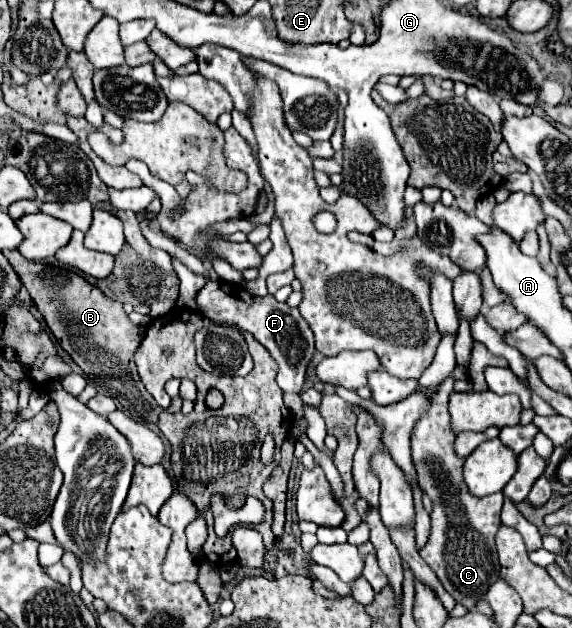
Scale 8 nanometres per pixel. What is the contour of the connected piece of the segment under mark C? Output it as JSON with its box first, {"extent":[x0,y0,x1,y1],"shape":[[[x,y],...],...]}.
{"extent":[410,376,502,608],"shape":[[[448,376],[438,390],[430,396],[430,408],[418,418],[412,428],[410,448],[412,460],[418,472],[418,484],[424,494],[430,496],[434,510],[432,530],[428,544],[420,550],[424,562],[434,570],[446,592],[454,596],[456,602],[466,608],[474,608],[474,602],[482,598],[492,582],[498,580],[498,554],[494,550],[494,536],[500,524],[502,510],[502,492],[490,494],[486,498],[474,498],[462,478],[464,460],[454,454],[454,432],[450,430],[450,414],[448,414],[448,396],[452,392],[454,378]]]}

